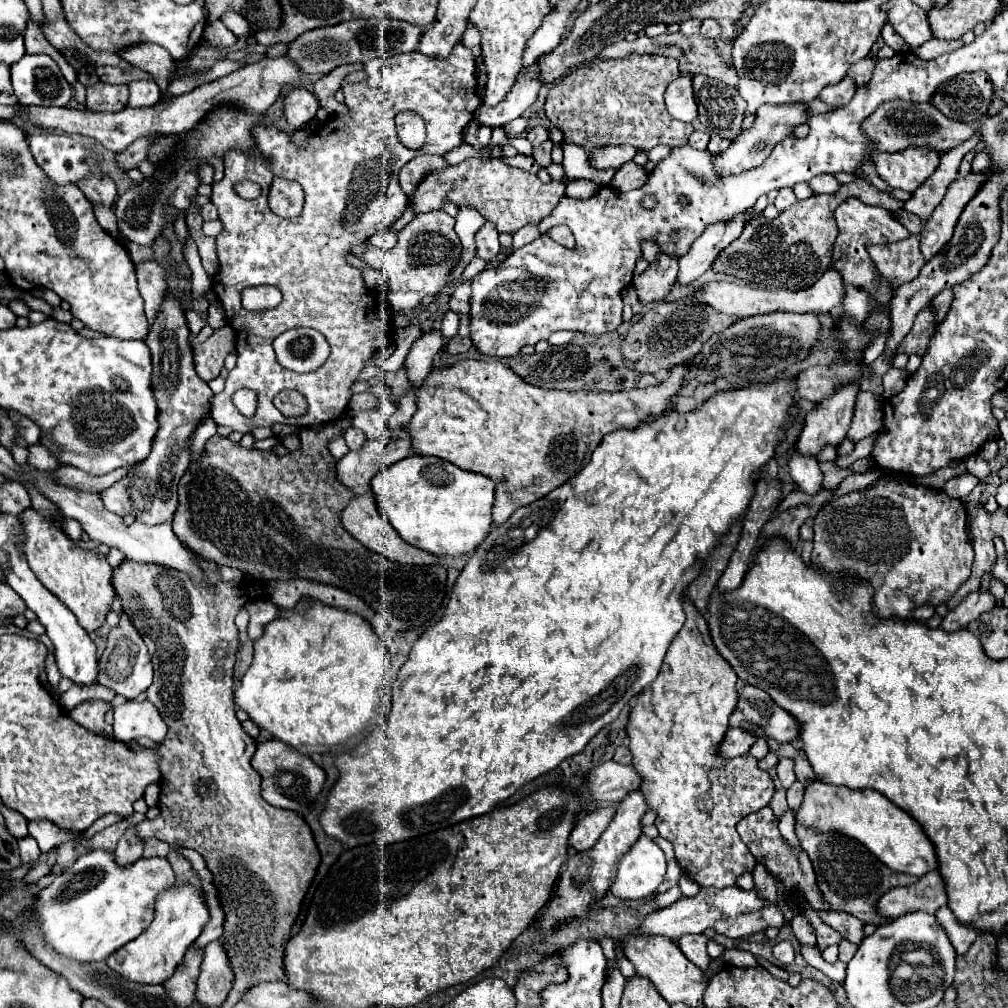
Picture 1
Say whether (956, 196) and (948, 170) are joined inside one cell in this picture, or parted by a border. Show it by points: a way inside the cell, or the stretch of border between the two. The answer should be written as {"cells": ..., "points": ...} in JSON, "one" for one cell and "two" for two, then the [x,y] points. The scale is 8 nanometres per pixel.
{"cells":"two","points":[[923,221],[928,220],[936,206],[944,199],[952,182],[957,180],[959,176]]}

